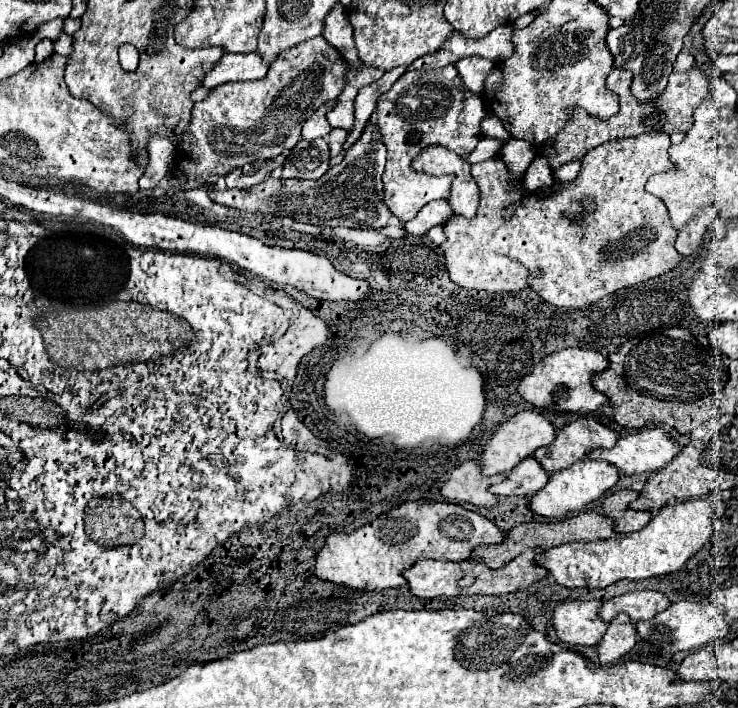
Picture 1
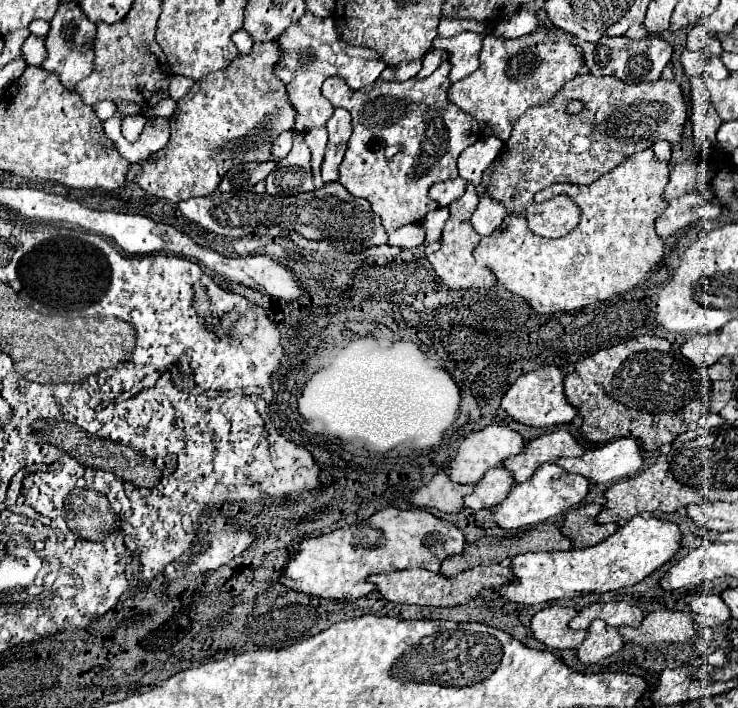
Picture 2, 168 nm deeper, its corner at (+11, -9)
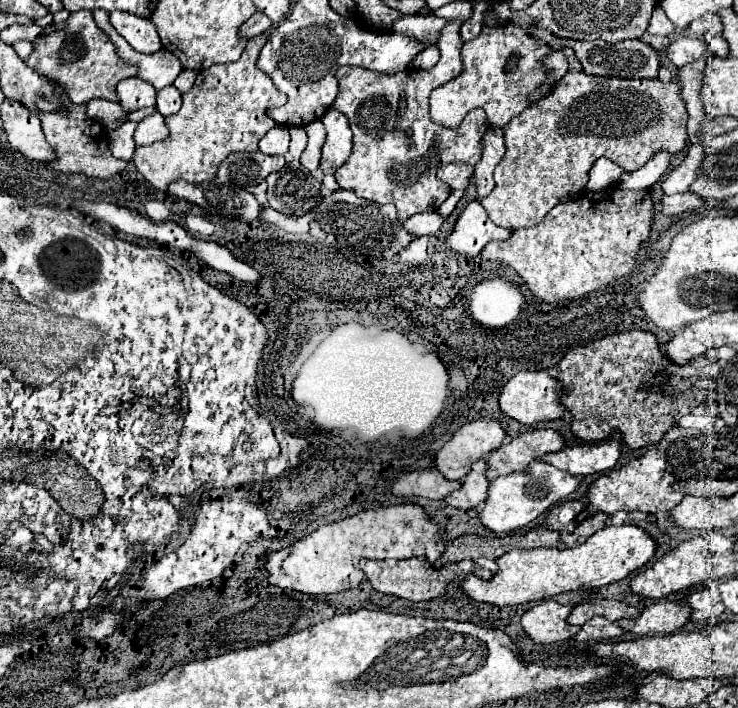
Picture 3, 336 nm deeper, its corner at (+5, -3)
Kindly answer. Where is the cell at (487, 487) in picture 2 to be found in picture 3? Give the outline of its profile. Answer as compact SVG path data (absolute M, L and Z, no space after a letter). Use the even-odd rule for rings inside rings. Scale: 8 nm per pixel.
M474 461L470 467L470 473L460 481L462 487L458 491L452 491L444 503L452 505L456 509L472 509L478 507L478 503L482 503L486 499L486 487L488 487L488 479L486 479L486 463L484 461Z

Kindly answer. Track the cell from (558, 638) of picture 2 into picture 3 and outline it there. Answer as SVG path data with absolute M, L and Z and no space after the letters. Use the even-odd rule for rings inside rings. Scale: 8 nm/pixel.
M542 601L522 615L522 629L536 643L556 643L570 639L578 633L578 627L566 623L570 607L556 601Z

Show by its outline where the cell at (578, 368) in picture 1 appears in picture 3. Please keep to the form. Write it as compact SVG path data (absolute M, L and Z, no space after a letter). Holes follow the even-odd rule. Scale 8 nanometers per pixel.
M522 371L522 373L516 373L502 387L500 397L498 397L498 405L504 415L516 419L518 423L536 425L542 421L560 419L566 413L566 409L560 403L560 395L562 395L562 385L554 377L550 377L548 371Z

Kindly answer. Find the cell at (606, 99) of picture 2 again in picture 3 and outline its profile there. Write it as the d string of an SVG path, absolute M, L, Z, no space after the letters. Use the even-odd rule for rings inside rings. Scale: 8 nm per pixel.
M570 71L542 105L526 107L504 127L506 153L494 169L496 187L480 203L500 227L532 227L562 197L586 187L596 159L608 157L624 171L636 171L658 151L682 151L688 141L686 121L686 105L674 81L608 79Z

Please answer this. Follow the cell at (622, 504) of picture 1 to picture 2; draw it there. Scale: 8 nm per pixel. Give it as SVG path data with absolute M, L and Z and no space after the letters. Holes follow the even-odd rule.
M592 503L566 513L562 529L564 533L568 533L570 539L574 539L574 547L582 549L582 547L596 545L618 529L616 523L598 523L596 517L600 511L602 511L602 505Z

